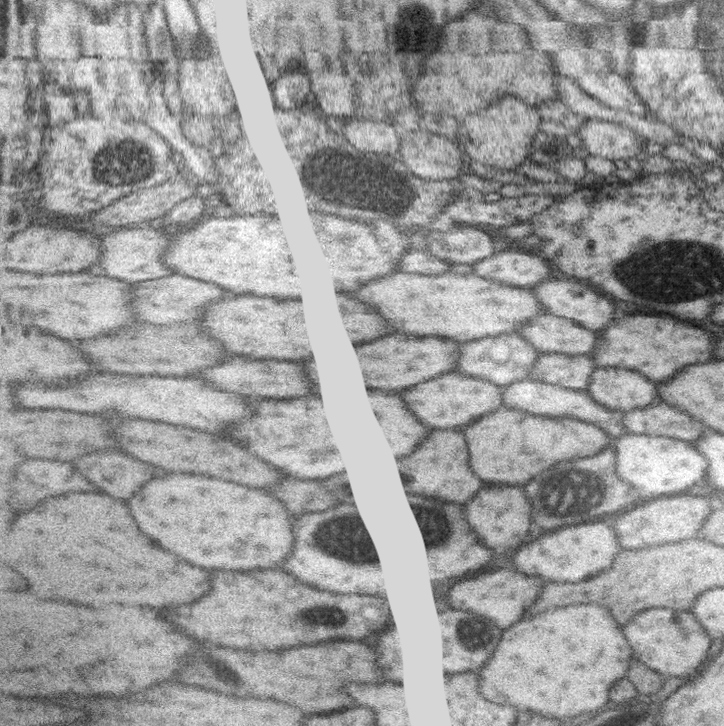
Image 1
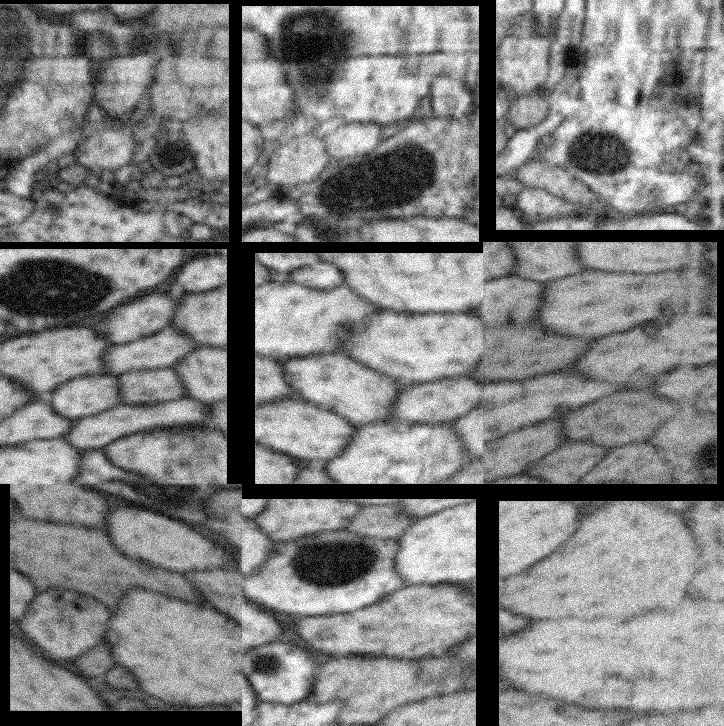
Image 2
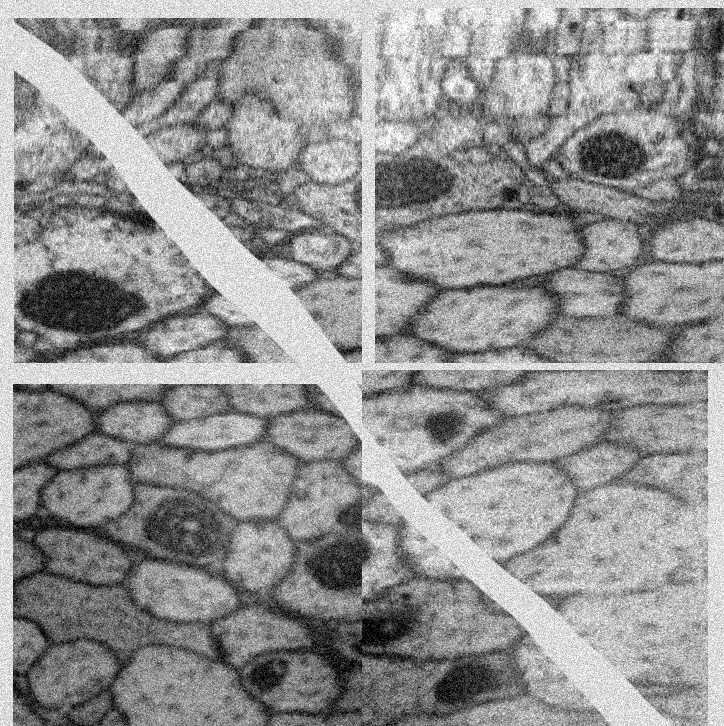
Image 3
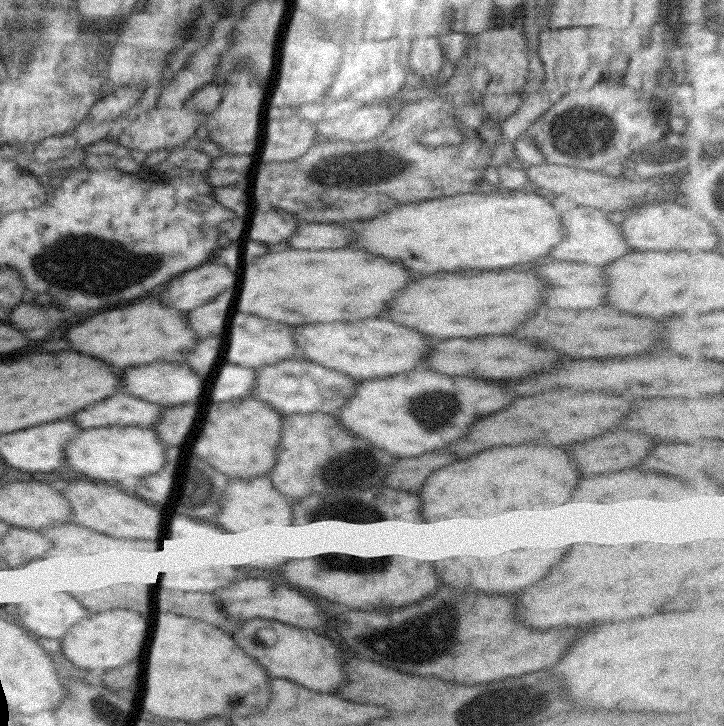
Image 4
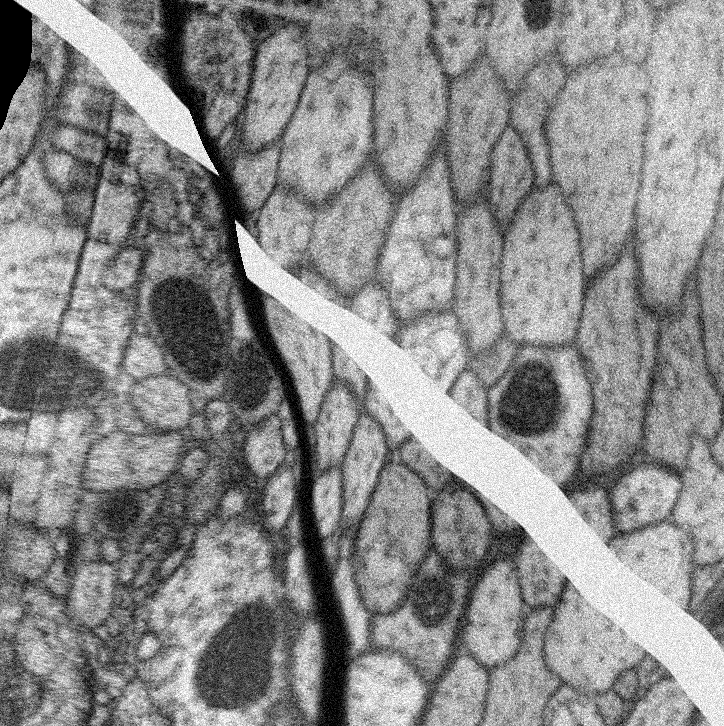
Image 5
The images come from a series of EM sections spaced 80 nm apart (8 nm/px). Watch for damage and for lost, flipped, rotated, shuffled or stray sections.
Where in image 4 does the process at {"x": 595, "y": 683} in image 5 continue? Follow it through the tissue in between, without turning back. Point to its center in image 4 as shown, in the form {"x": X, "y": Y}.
{"x": 175, "y": 665}

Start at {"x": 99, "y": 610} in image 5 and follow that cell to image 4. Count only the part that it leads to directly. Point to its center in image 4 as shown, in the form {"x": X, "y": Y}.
{"x": 161, "y": 128}

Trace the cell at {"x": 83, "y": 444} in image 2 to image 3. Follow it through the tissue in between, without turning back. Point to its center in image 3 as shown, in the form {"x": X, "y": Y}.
{"x": 229, "y": 430}

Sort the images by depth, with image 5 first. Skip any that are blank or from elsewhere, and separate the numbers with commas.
5, 2, 1, 3, 4

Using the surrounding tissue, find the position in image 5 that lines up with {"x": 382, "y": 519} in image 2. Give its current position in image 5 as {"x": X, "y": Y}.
{"x": 492, "y": 345}

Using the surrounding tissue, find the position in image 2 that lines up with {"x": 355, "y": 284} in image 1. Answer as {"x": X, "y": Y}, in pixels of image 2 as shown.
{"x": 396, "y": 302}

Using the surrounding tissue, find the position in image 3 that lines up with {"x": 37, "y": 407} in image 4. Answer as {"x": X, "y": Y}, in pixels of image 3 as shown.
{"x": 29, "y": 448}

